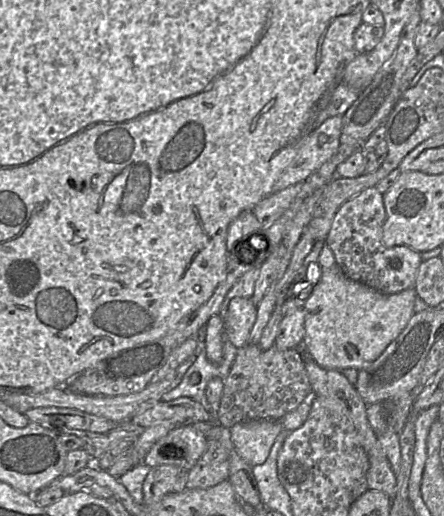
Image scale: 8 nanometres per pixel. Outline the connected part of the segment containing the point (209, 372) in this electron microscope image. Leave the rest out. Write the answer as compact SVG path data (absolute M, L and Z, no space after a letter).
M201 328L197 334L198 346L195 361L184 374L181 382L166 392L160 401L169 402L179 397L188 397L202 405L207 405L205 388L208 382L214 377L226 379L239 349L226 338L224 332L223 357L221 362L214 364L206 357L204 338L205 331L204 328Z

